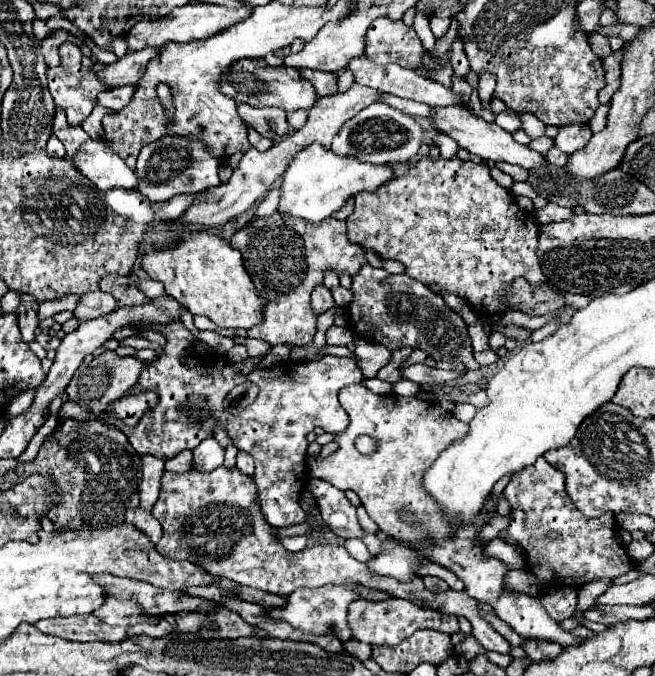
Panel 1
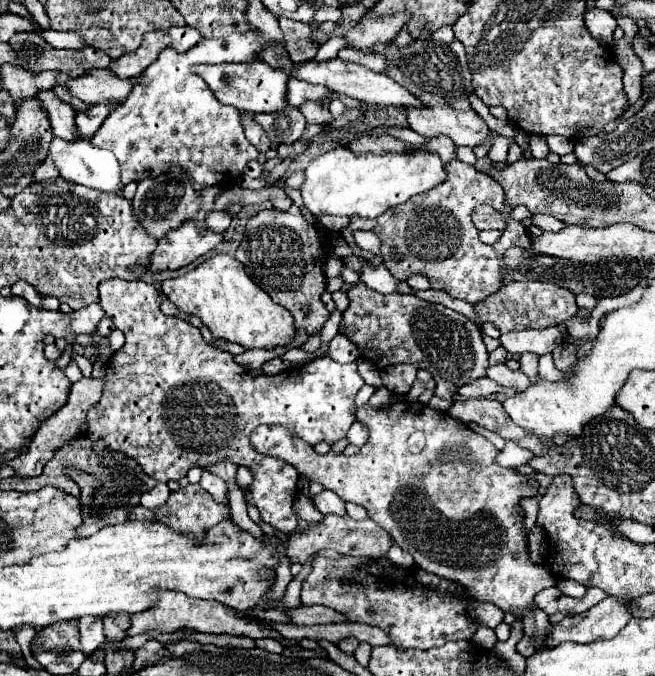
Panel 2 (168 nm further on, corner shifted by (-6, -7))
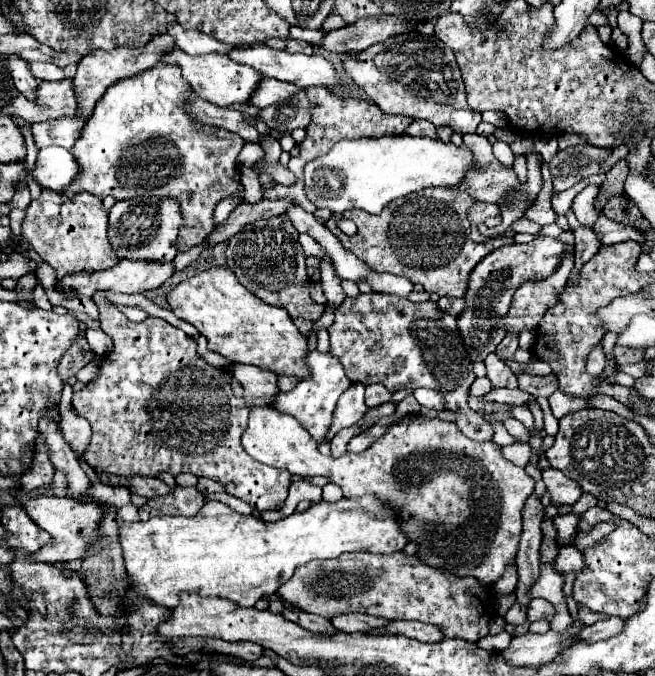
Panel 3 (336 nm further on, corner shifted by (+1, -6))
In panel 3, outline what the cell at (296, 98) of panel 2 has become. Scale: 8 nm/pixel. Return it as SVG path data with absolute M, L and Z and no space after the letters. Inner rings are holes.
M263 78L261 84L257 86L257 96L253 96L253 104L257 108L265 108L271 104L277 104L289 96L299 94L301 88L297 88L295 84L283 82L283 80L273 80L273 78Z

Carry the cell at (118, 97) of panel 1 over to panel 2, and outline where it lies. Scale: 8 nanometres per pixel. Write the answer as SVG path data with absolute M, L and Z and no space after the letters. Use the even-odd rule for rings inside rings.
M114 103L108 105L94 105L88 107L84 113L76 113L76 127L78 127L78 139L90 139L100 129L108 113L114 109Z

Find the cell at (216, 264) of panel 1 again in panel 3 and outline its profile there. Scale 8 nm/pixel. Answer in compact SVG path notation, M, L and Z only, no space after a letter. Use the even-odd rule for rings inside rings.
M227 266L203 270L171 288L167 302L177 318L191 322L207 340L213 352L237 364L253 364L275 374L307 376L307 338L297 330L283 308L265 304L237 282Z

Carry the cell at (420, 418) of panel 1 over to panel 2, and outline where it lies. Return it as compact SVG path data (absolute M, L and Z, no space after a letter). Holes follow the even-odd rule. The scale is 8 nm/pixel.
M400 401L382 409L362 405L356 411L356 419L370 429L370 439L360 453L352 457L334 451L320 455L306 441L290 435L282 425L256 427L250 435L250 443L262 455L288 461L298 469L300 477L322 483L326 489L338 493L342 501L362 505L370 519L382 525L382 529L392 535L394 543L414 557L420 569L464 585L478 601L496 603L504 613L524 615L538 591L556 585L556 577L550 569L530 559L524 517L520 515L520 501L524 497L536 497L538 489L528 483L530 475L520 475L516 469L496 465L498 451L486 437L468 429L462 421L418 401Z

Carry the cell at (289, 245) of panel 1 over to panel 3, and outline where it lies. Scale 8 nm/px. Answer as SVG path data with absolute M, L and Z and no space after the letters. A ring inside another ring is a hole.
M283 214L247 224L229 240L229 248L225 254L229 270L257 298L265 300L271 306L285 308L293 320L307 318L315 322L323 316L323 306L309 298L305 254L299 246L297 230Z

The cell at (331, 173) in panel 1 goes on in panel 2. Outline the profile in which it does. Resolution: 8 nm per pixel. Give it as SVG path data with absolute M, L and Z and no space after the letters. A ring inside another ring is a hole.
M336 147L308 163L306 181L300 191L304 205L312 211L314 217L360 215L374 219L380 217L386 209L402 205L410 197L440 185L444 179L444 163L432 151L356 155L348 147Z

